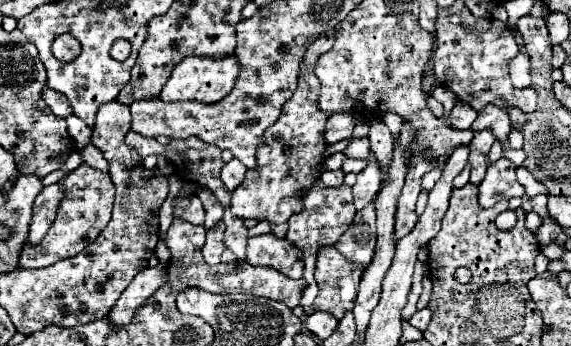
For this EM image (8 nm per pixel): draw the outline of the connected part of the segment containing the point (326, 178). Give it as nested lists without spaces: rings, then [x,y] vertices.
[[[335,170],[335,172],[323,172],[321,174],[321,182],[325,186],[341,186],[343,184],[343,170]]]

